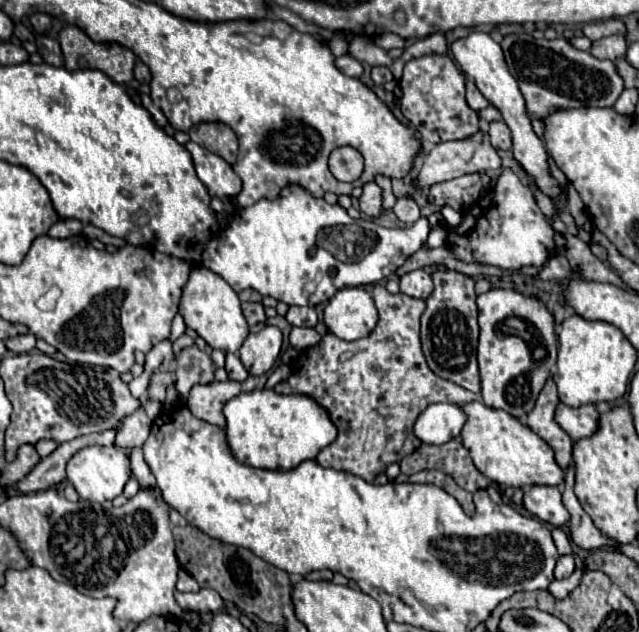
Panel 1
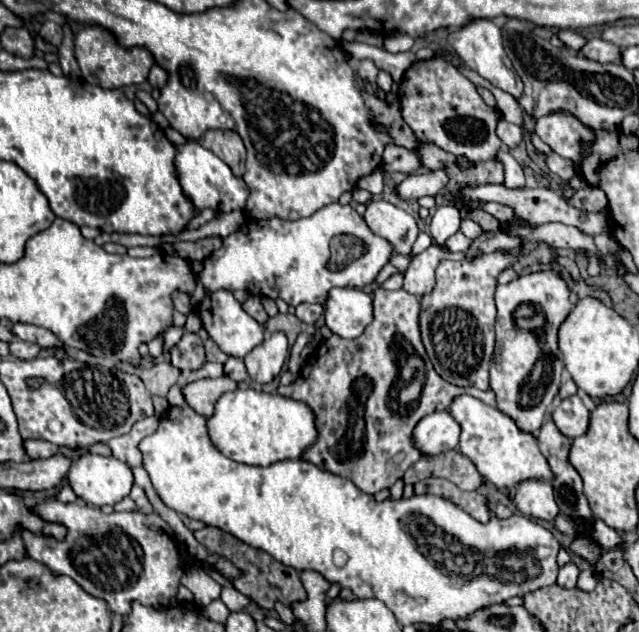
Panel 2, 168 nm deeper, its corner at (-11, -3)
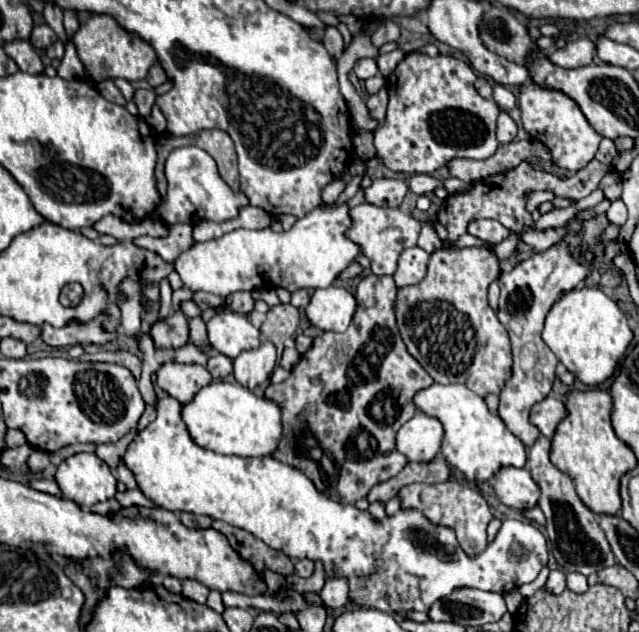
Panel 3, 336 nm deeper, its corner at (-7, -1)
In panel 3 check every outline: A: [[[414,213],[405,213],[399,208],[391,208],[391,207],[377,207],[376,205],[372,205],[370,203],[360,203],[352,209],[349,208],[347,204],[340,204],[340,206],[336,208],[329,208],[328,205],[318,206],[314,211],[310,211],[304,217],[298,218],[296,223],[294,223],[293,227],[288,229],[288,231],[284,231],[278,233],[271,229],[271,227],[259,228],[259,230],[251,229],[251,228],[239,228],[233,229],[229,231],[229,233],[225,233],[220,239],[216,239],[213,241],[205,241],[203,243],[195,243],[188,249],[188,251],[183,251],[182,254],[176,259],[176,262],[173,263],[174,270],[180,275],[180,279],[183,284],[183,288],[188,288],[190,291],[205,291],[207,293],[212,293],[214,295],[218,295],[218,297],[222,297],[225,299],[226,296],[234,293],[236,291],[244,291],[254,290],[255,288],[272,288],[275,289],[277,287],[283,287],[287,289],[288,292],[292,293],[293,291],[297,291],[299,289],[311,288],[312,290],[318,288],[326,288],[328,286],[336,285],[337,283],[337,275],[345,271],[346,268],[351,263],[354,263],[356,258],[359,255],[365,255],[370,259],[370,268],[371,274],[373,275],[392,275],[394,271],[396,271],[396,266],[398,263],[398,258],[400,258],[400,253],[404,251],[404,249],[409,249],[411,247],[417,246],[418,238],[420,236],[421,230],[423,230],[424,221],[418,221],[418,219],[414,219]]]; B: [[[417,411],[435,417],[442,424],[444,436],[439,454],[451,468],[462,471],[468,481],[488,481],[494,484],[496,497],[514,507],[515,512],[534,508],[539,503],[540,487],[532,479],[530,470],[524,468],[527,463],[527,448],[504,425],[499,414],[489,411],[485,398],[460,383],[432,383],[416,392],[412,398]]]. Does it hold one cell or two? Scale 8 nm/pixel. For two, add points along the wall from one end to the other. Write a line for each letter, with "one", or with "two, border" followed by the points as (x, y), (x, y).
A: two, border (349, 208), (347, 213), (351, 225), (346, 230), (346, 235), (359, 247), (361, 253)
B: two, border (523, 468), (503, 465), (493, 475), (491, 481)

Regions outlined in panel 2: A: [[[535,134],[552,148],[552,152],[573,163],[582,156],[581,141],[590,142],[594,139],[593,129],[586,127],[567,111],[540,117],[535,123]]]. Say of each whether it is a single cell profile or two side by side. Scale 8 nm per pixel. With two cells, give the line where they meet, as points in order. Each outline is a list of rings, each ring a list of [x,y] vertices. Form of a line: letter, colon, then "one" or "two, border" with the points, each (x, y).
A: one

